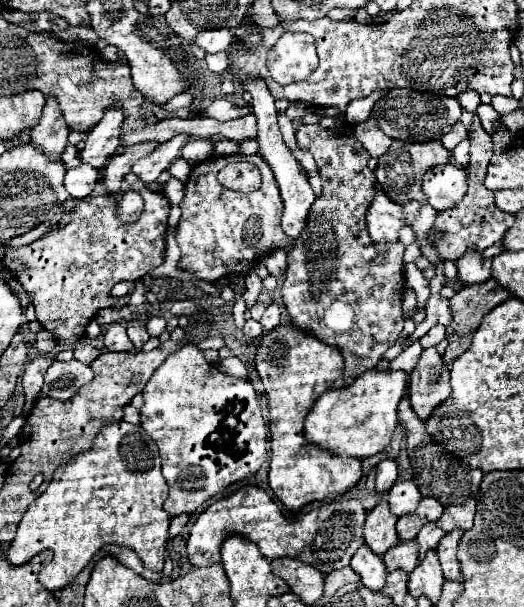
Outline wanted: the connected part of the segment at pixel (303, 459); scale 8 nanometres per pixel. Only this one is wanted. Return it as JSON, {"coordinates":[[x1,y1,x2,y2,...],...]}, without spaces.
{"coordinates":[[293,325,277,327,263,335,257,349,255,365,269,399,271,429,271,465,269,487,289,511,301,511,305,505,321,499,337,499,345,495,363,477,361,461,355,457,337,457,309,445,303,435,303,421,321,393,343,383,343,357,337,347,325,345]]}

